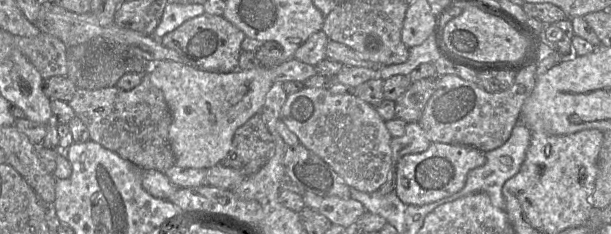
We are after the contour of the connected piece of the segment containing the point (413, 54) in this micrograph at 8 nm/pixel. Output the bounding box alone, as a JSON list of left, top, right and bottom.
[380,30,442,80]

